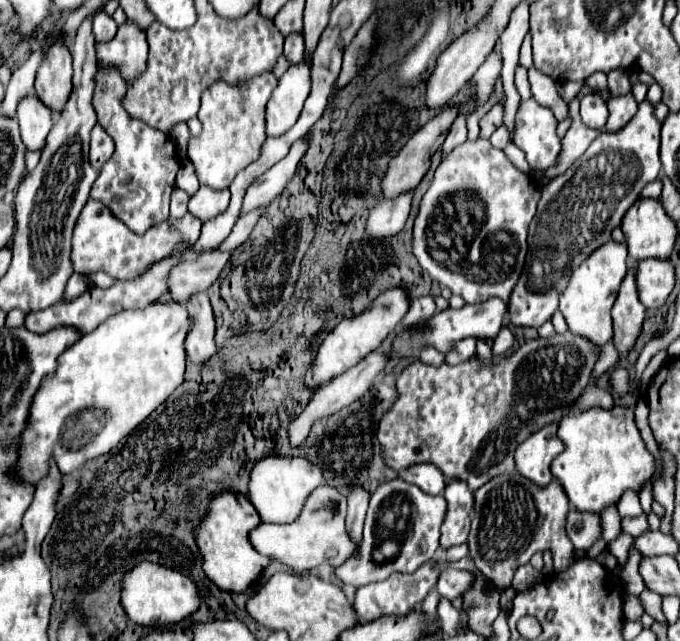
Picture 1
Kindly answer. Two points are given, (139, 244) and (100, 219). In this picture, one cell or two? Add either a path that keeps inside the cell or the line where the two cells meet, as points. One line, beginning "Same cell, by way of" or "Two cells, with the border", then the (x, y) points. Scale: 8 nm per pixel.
Same cell, by way of (120, 230)

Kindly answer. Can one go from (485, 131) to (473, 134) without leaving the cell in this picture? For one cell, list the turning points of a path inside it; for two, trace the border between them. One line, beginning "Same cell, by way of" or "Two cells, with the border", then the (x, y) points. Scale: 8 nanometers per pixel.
Two cells, with the border (480, 138), (480, 119), (494, 105), (500, 103)

